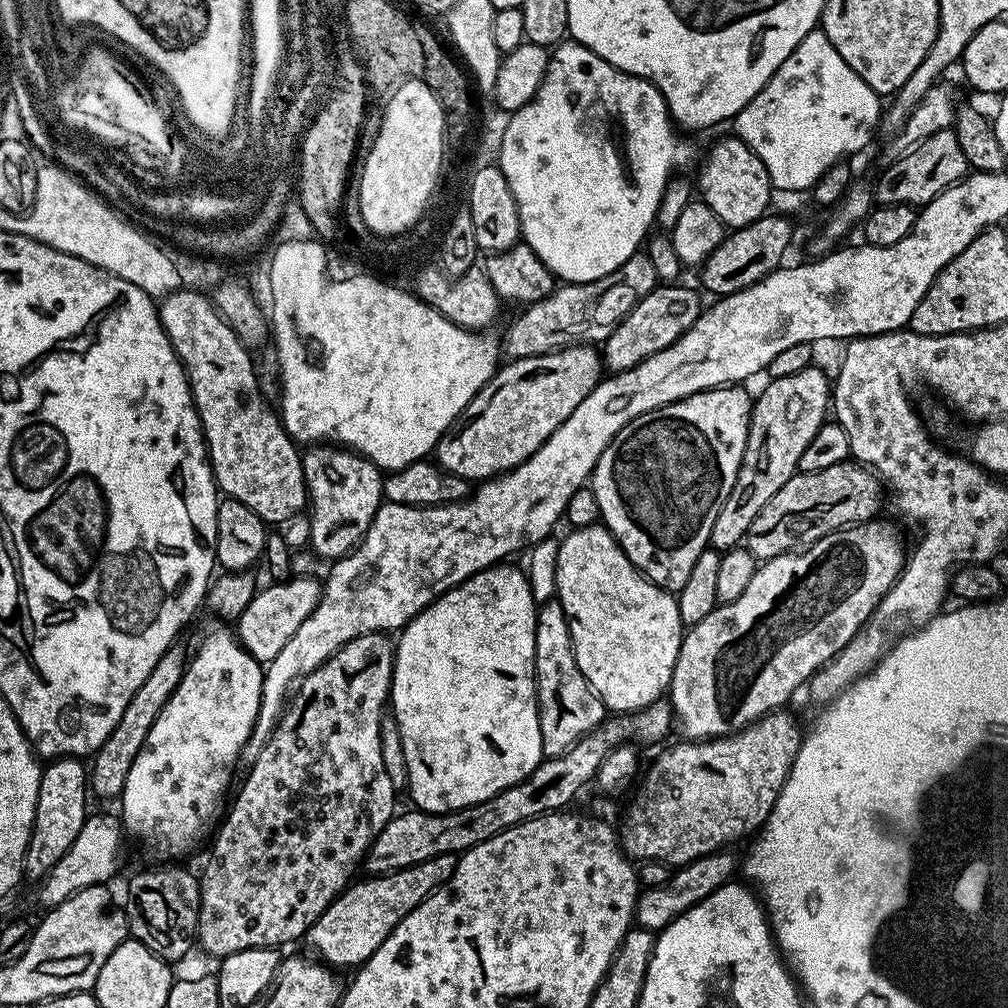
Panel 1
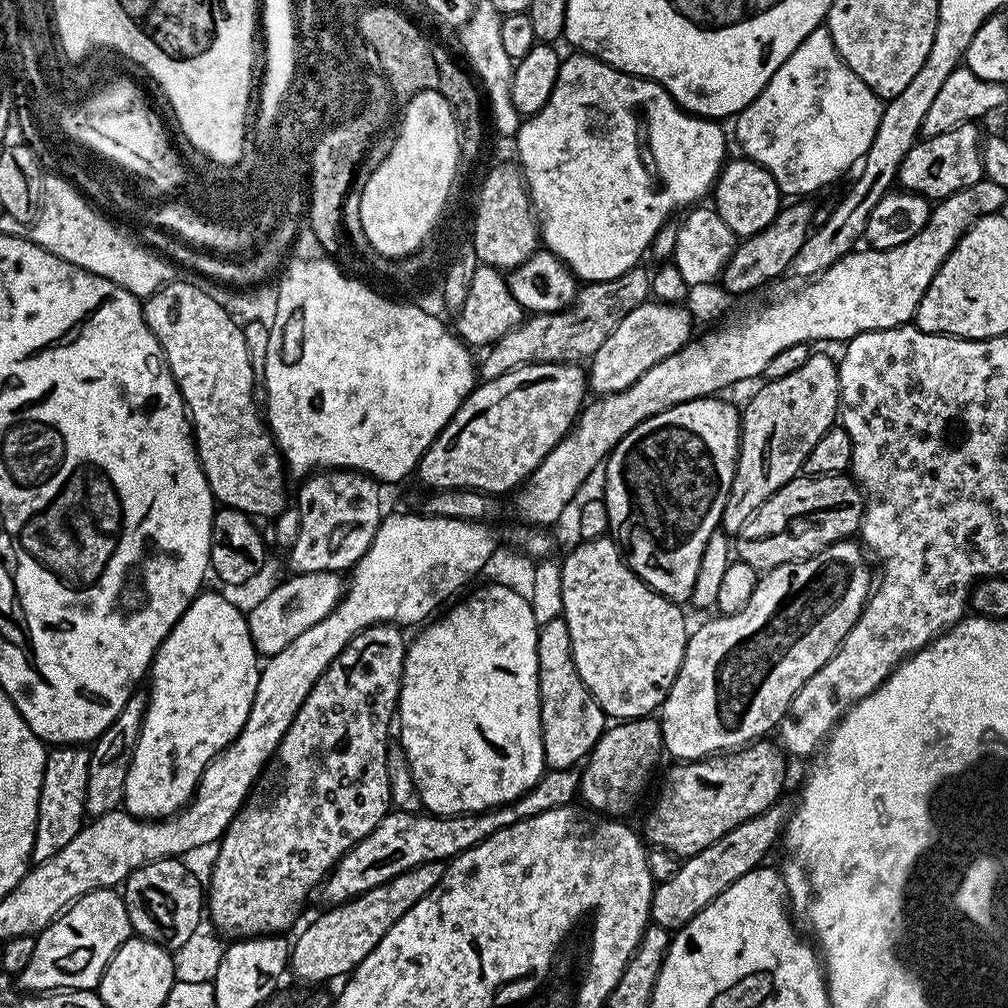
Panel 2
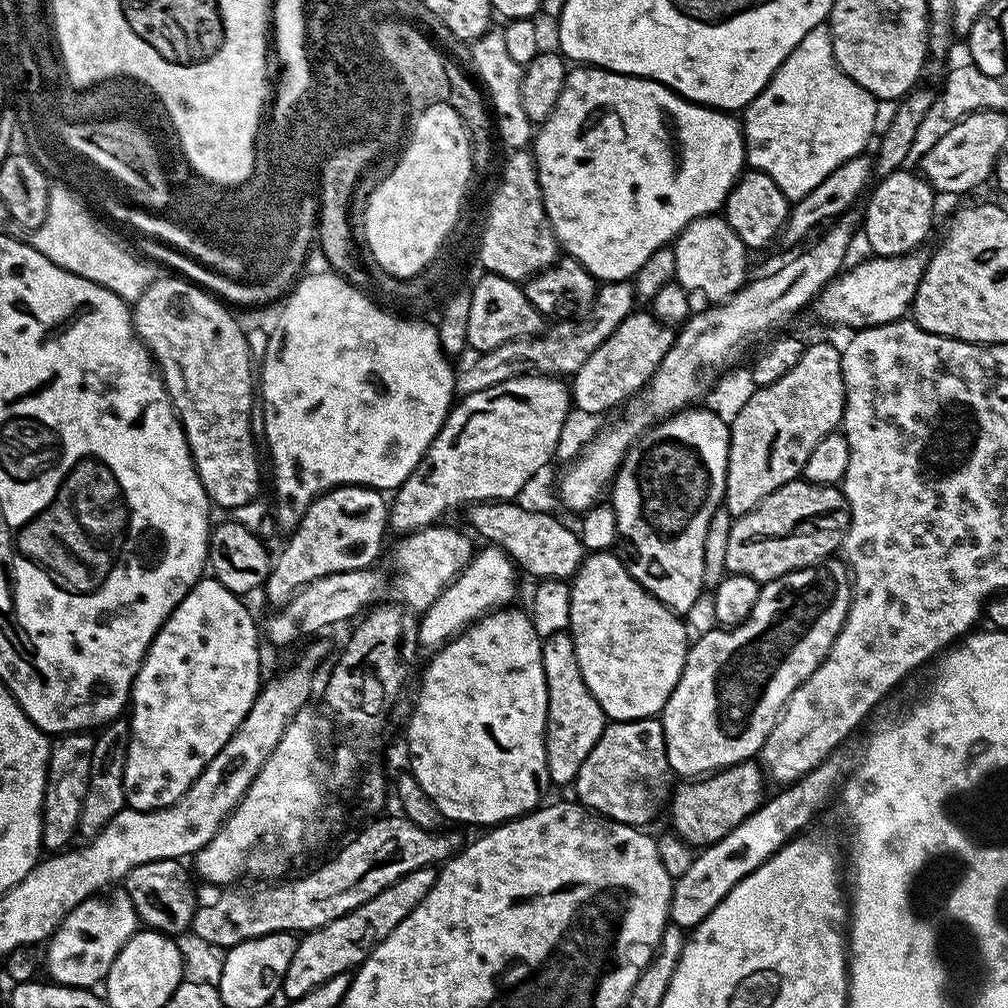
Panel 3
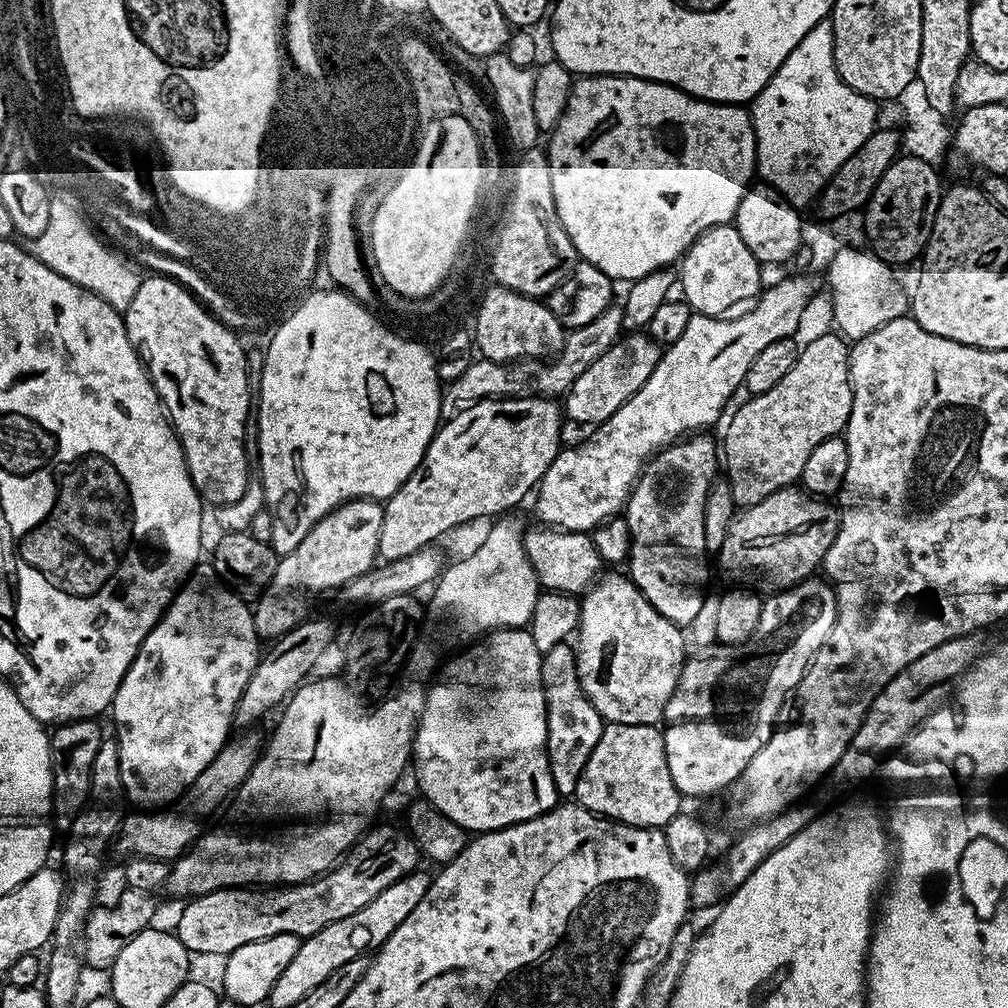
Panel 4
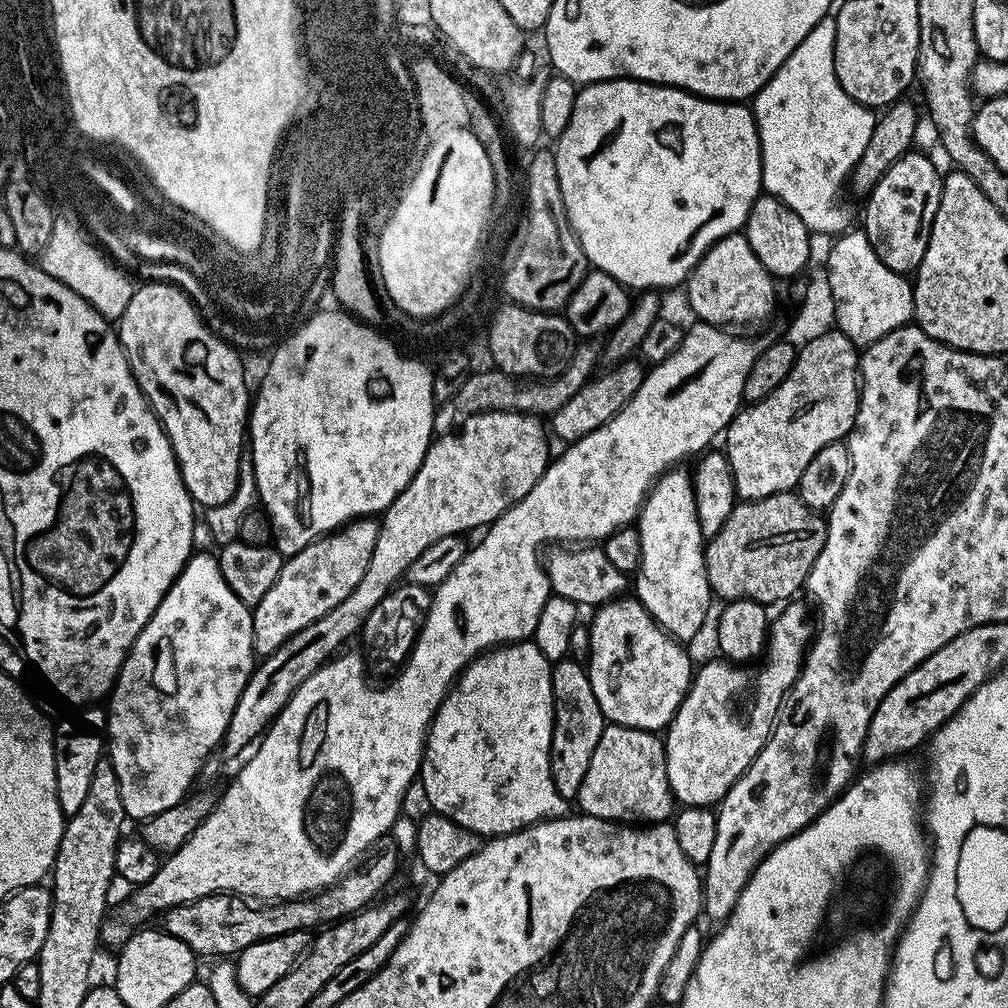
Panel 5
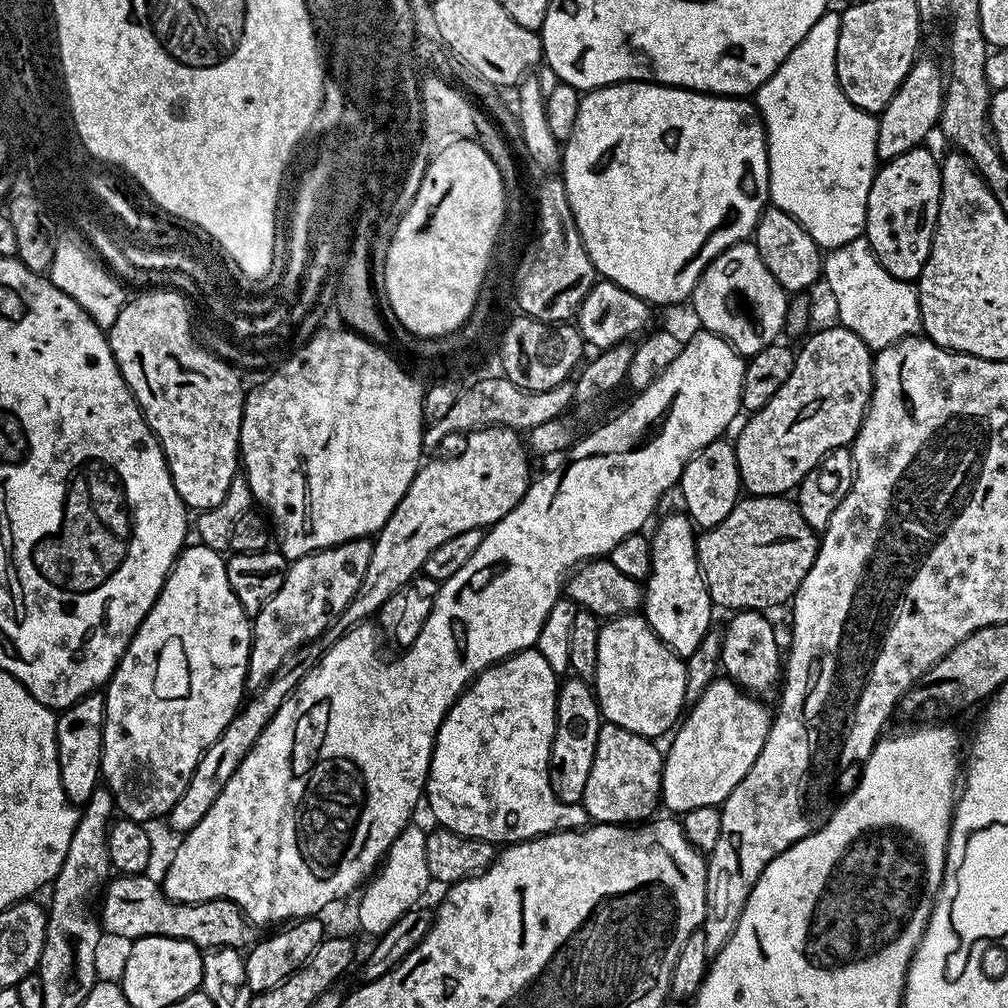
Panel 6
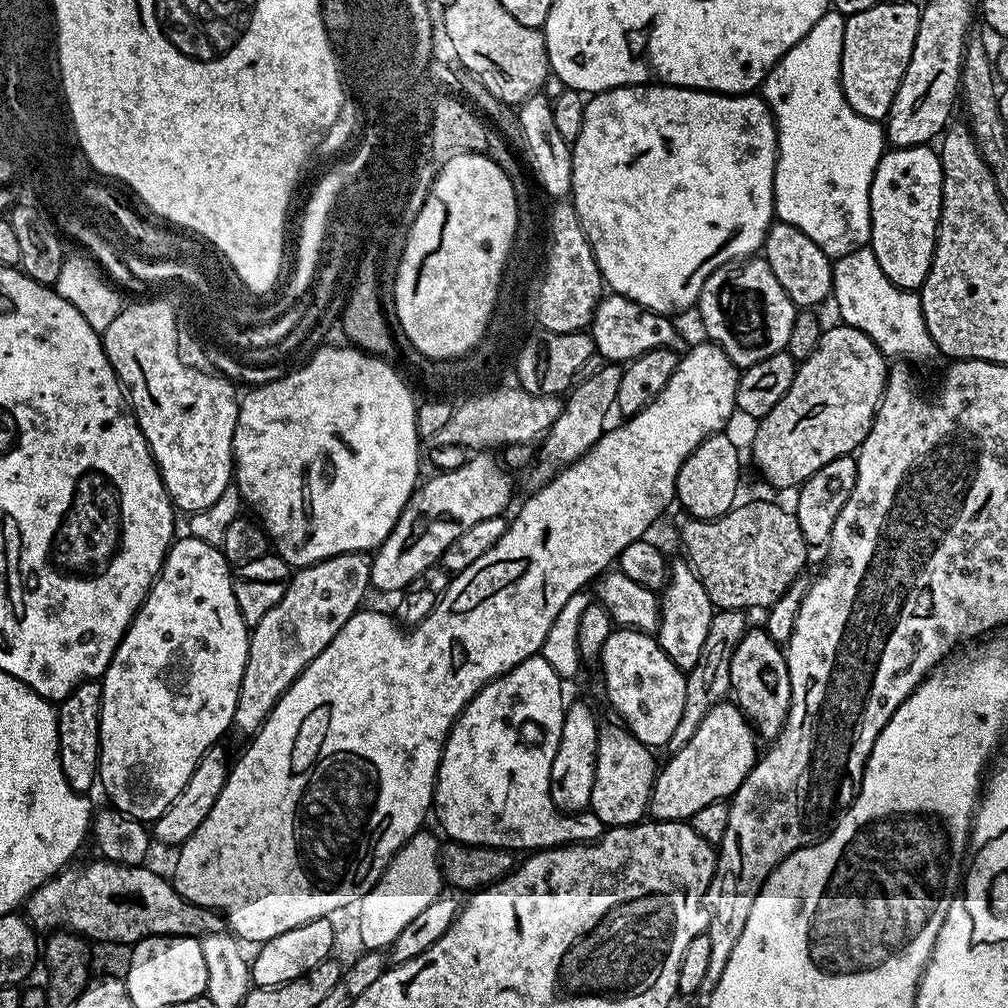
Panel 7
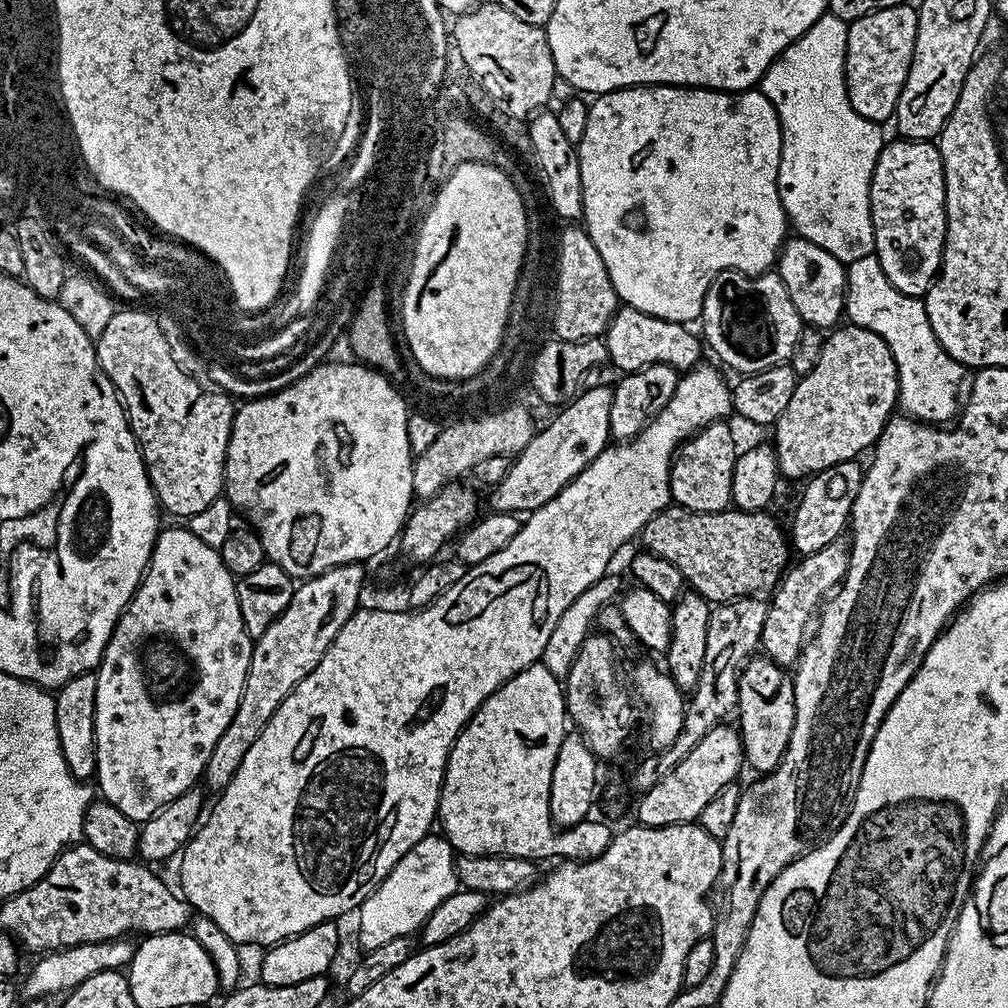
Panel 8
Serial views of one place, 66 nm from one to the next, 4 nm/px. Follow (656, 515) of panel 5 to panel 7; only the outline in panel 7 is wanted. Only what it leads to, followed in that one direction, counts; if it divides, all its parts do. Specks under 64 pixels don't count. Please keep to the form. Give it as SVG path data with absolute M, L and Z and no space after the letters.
M673 559L668 570L668 579L659 593L660 626L658 639L662 650L683 673L688 673L698 662L702 646L706 643L706 634L710 631L710 622L714 615L714 606L706 594L706 586L696 577L695 570L687 559Z

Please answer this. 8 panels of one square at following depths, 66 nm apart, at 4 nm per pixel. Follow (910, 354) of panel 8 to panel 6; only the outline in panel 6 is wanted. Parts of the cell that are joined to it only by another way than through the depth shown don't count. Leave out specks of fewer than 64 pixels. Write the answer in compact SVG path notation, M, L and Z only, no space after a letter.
M867 238L831 249L822 260L822 280L828 283L828 292L836 303L839 327L858 334L868 348L879 350L921 331L917 289L909 281L894 278L878 262Z

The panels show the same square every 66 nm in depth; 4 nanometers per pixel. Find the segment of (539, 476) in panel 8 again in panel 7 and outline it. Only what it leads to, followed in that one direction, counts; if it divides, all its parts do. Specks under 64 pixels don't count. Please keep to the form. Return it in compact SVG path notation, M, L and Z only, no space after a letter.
M608 362L598 372L592 373L581 383L580 381L567 393L561 412L543 437L543 446L539 447L538 459L534 470L544 475L553 475L557 469L571 464L578 457L589 451L594 442L606 430L606 418L615 407L619 383L623 367L614 362Z

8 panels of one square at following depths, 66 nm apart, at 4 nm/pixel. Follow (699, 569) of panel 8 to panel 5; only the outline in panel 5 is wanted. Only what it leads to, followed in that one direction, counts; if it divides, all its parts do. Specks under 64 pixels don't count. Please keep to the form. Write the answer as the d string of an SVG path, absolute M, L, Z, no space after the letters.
M795 491L737 503L730 518L726 518L726 526L707 541L706 578L713 593L724 602L757 600L773 606L791 601L795 597L792 595L805 587L818 554L822 554L827 533L827 519L806 506Z

